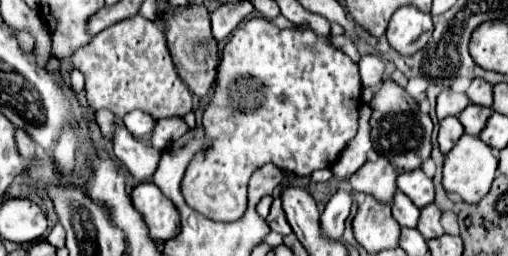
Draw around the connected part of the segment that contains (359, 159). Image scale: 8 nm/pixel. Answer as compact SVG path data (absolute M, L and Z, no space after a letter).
M362 102L360 106L360 128L358 128L358 134L356 138L344 148L344 152L340 154L340 158L336 160L336 164L332 166L332 178L338 180L338 182L344 182L348 180L364 162L366 162L366 152L372 148L372 142L370 142L370 116L372 116L372 110L366 102Z

